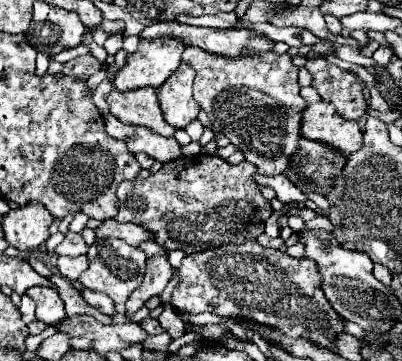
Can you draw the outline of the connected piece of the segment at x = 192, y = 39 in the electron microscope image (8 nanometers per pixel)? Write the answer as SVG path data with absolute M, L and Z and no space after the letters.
M158 22L144 28L142 36L158 38L159 36L173 36L186 44L208 50L220 56L238 56L240 48L246 46L250 36L256 32L250 30L220 30L220 28L196 28L178 22Z

